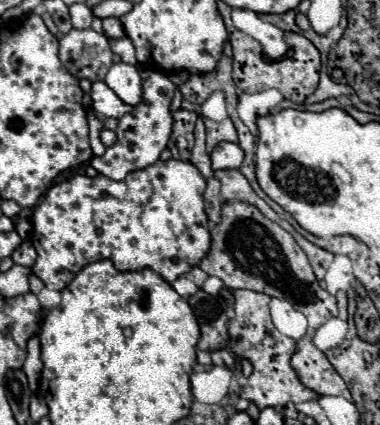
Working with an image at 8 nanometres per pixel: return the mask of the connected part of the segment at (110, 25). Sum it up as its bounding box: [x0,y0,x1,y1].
[102,17,124,39]

